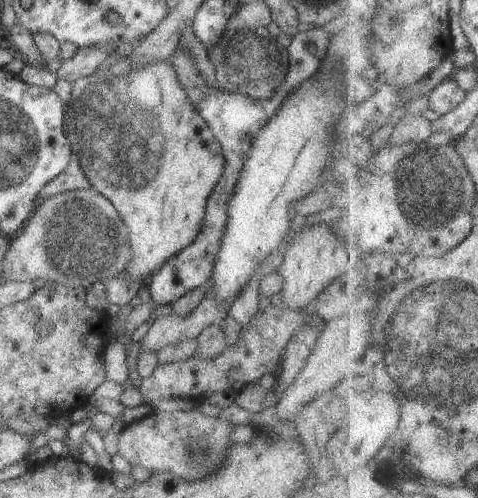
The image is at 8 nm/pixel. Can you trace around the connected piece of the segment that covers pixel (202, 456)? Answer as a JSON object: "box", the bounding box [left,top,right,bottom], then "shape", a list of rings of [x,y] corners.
{"box":[117,411,232,481],"shape":[[[153,411],[149,416],[143,417],[138,421],[129,423],[123,428],[118,436],[117,454],[122,456],[131,466],[137,465],[152,472],[167,471],[186,481],[202,479],[209,473],[216,471],[222,464],[224,454],[228,446],[232,443],[229,441],[228,434],[231,425],[219,417],[210,417],[193,411]]]}

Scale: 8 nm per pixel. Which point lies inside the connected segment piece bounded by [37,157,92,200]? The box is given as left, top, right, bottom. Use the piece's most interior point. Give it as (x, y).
(71, 178)

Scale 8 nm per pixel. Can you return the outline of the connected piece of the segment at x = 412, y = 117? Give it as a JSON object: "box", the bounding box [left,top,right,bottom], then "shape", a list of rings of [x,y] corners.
{"box":[391,113,434,144],"shape":[[[409,113],[396,121],[391,135],[391,144],[423,143],[434,130],[433,123],[419,113]]]}

